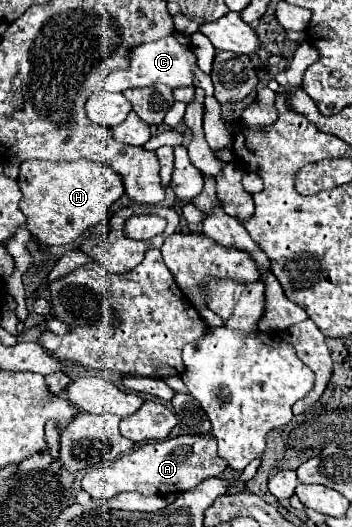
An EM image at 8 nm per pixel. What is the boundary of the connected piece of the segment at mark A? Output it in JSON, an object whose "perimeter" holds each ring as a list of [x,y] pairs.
{"perimeter":[[[183,435],[159,443],[147,443],[123,455],[119,461],[103,467],[93,467],[83,477],[83,489],[95,499],[111,499],[121,491],[139,491],[143,495],[159,495],[161,491],[187,491],[203,479],[217,477],[227,463],[217,455],[213,435]]]}

